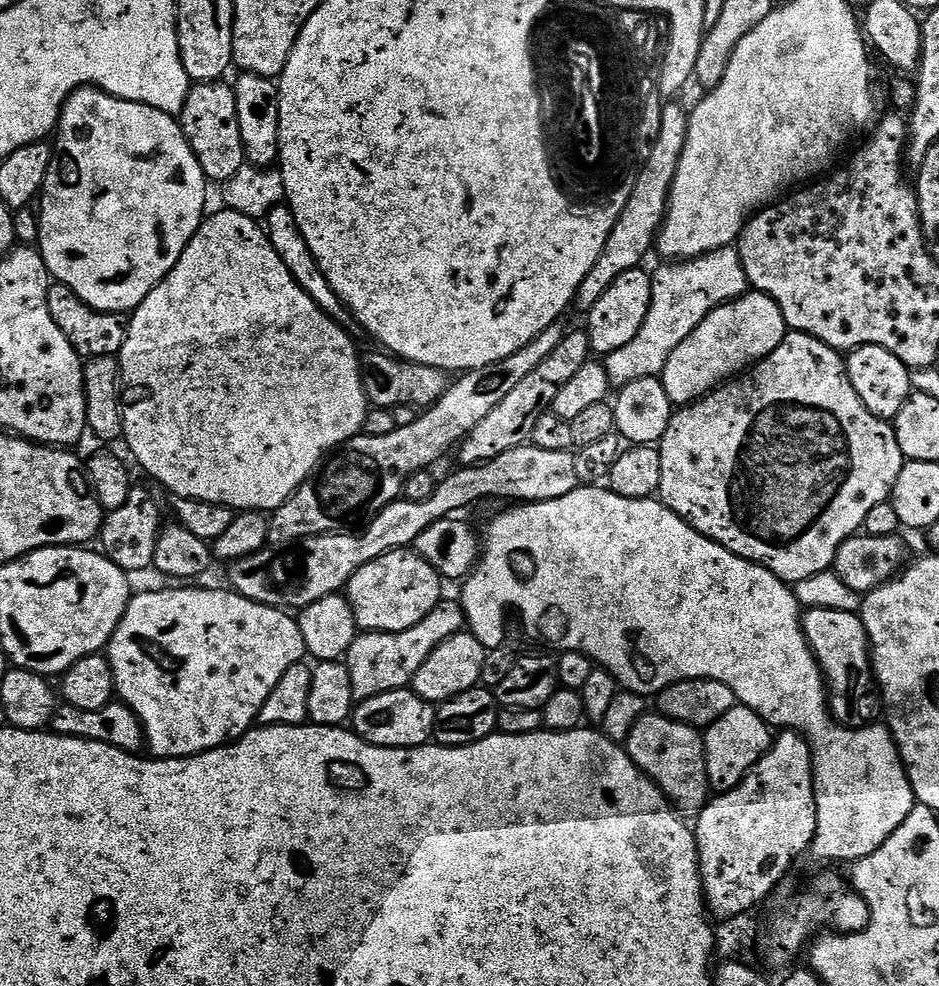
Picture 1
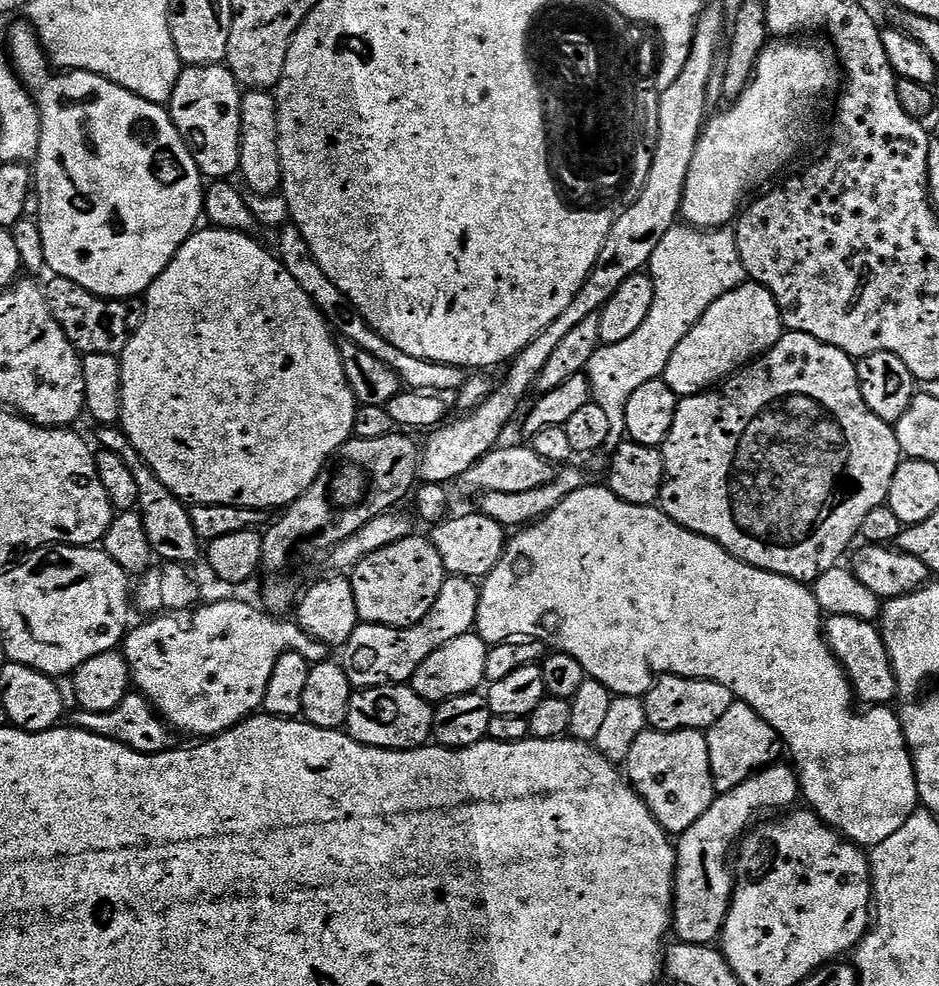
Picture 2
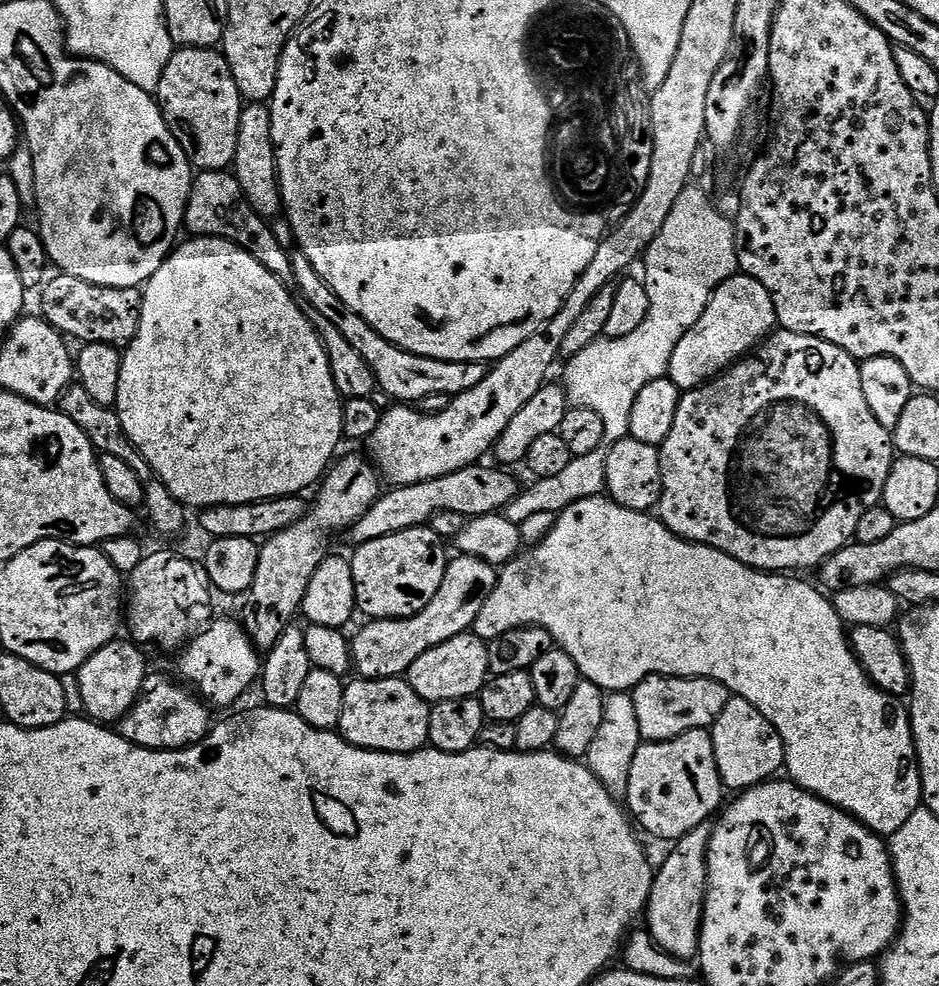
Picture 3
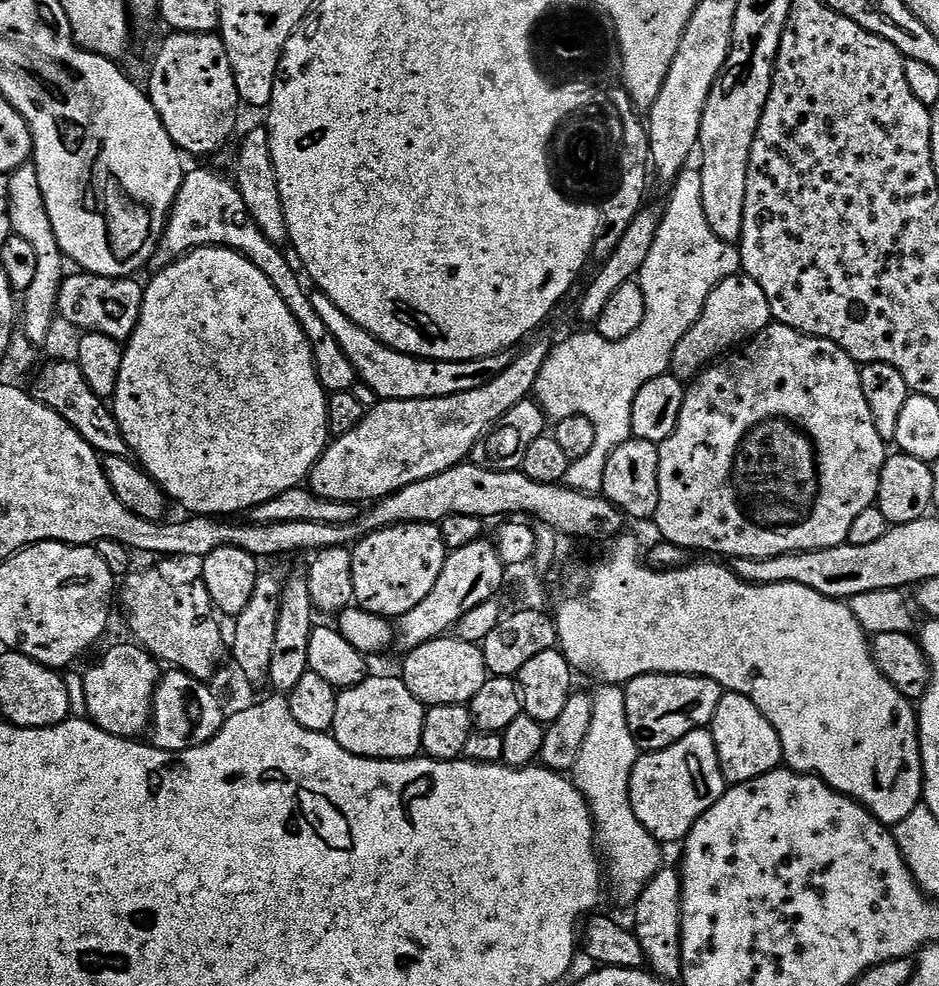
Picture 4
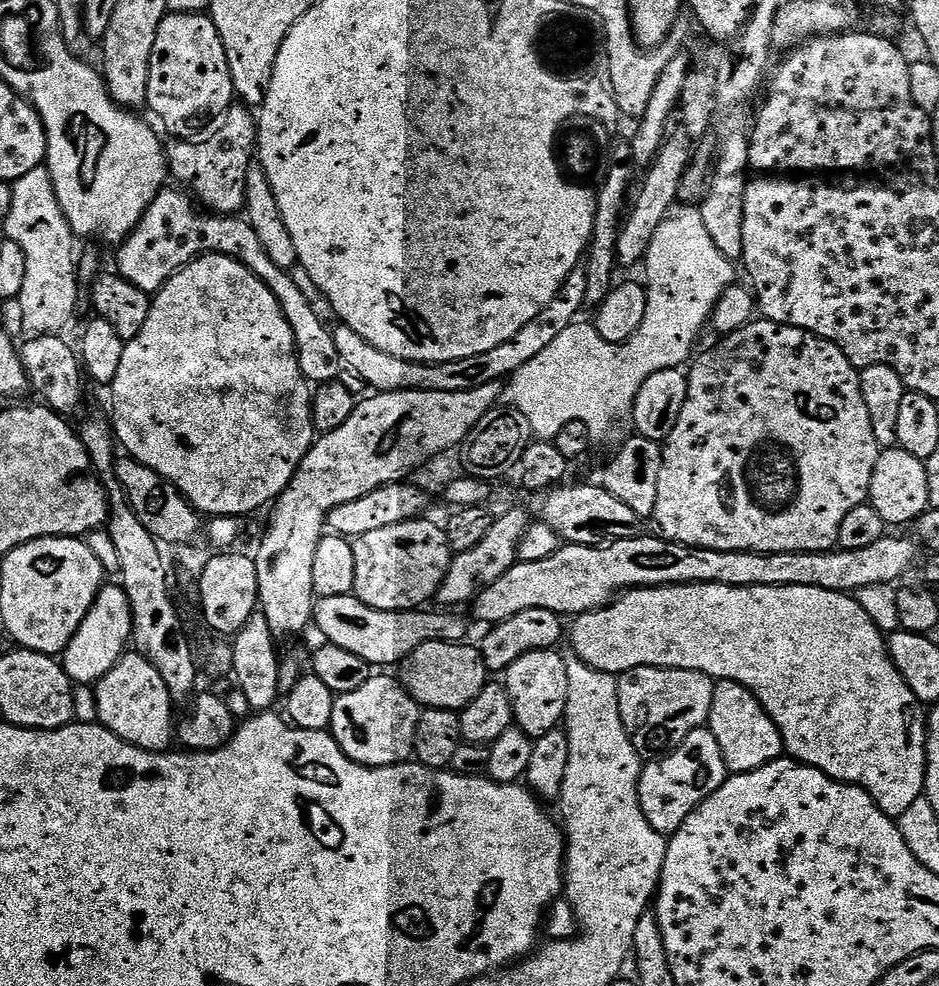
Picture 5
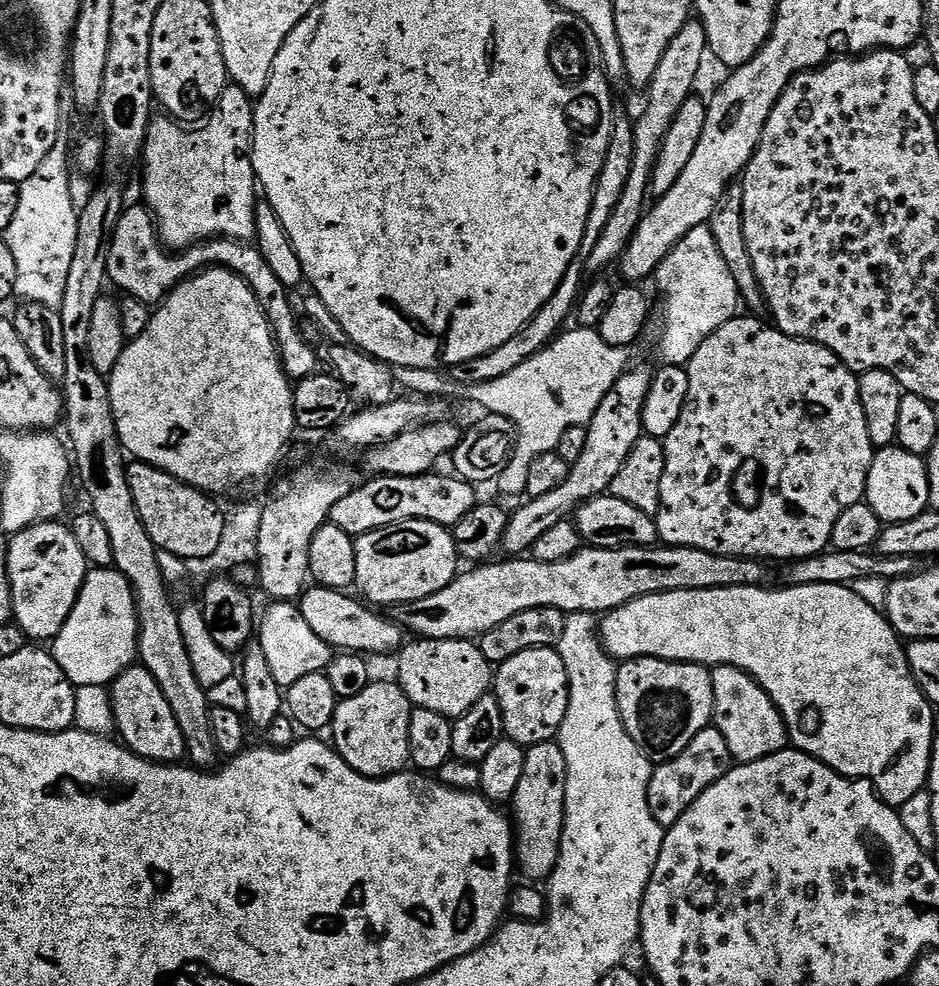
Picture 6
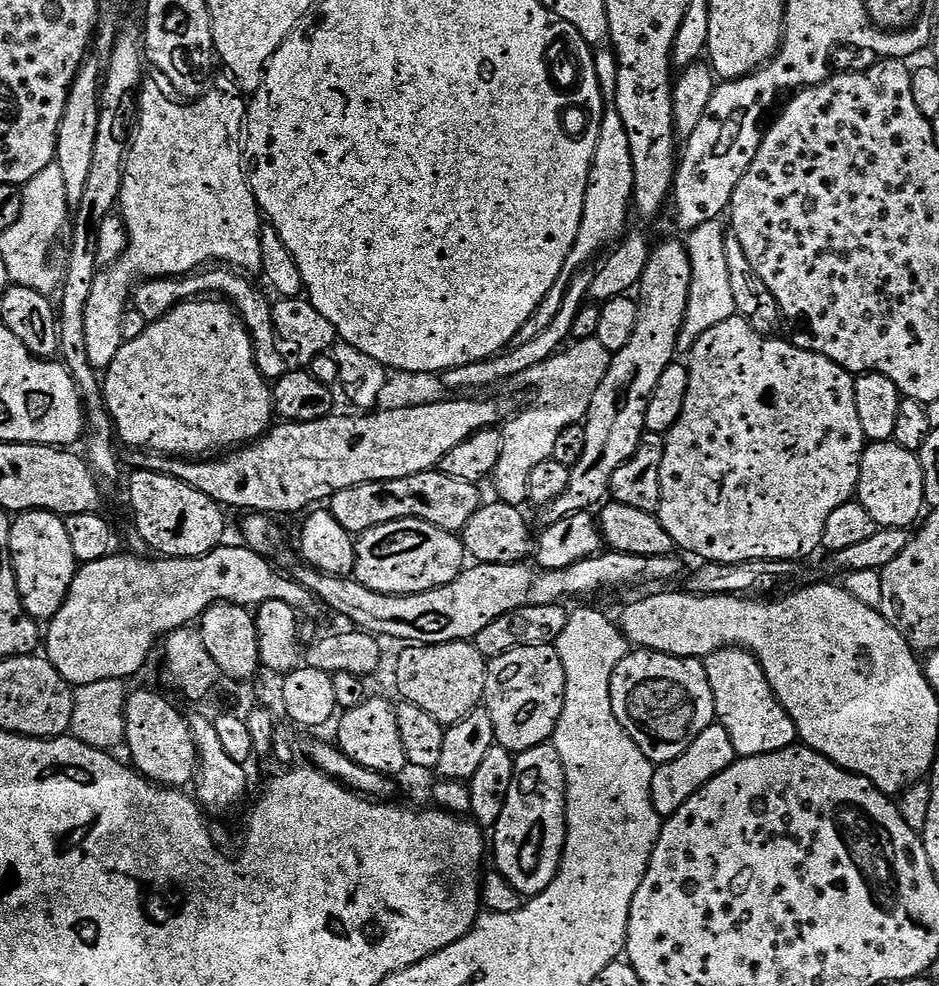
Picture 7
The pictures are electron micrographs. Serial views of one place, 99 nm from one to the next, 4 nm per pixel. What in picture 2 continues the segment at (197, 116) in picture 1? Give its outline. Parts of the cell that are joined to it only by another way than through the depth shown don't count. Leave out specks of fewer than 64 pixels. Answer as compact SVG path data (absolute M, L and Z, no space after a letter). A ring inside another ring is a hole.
M227 63L184 66L168 99L168 115L178 134L188 143L201 177L212 182L232 178L240 171L240 98L242 86Z

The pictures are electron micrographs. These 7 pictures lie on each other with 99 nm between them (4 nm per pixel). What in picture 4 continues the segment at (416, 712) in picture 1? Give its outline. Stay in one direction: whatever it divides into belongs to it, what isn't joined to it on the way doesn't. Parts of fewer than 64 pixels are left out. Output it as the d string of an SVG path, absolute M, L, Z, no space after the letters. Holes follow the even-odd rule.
M369 675L358 686L343 689L337 695L338 710L334 710L334 726L330 736L355 756L365 756L367 760L411 760L422 752L422 726L424 725L425 705L402 683L401 677Z

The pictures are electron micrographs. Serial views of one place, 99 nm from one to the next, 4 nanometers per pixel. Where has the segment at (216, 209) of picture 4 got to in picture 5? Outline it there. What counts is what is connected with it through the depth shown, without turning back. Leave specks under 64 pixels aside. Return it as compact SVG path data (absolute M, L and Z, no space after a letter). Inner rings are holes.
M168 186L156 195L154 202L150 202L146 214L123 244L119 245L117 252L120 253L116 256L114 268L118 275L134 282L138 290L149 294L159 292L160 287L175 272L179 272L191 260L197 260L202 255L233 256L264 282L270 294L274 294L274 298L278 298L278 306L282 306L290 322L290 330L294 334L298 366L302 366L302 374L308 383L319 386L341 379L342 365L338 350L334 347L332 328L314 314L313 307L298 290L290 272L282 270L282 266L276 265L266 255L262 241L258 239L258 234L254 234L254 226L250 226L243 215L222 216L201 210L187 191Z

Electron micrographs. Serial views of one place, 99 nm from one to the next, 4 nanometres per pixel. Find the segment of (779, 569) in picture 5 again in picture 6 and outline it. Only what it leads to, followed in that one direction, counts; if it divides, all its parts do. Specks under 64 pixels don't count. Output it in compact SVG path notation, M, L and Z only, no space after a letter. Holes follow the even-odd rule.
M653 546L651 548L596 548L585 547L575 552L568 560L543 564L531 558L504 558L501 564L484 562L473 572L461 571L442 590L409 604L398 604L391 609L391 619L395 620L405 633L425 640L472 640L494 630L498 622L522 614L522 610L535 608L557 608L564 613L590 612L607 614L629 604L640 596L653 596L659 592L678 590L710 590L711 588L733 588L734 586L763 585L765 565L750 556L723 556L710 554L706 550L693 548L673 548Z

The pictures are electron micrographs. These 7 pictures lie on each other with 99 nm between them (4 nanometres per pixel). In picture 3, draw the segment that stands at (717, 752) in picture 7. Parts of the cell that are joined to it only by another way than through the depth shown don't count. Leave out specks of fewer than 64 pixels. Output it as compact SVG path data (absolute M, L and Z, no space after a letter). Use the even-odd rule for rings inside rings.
M707 728L683 732L678 738L641 743L634 762L630 762L627 811L641 829L660 840L681 840L690 830L709 823L721 811L724 795L726 789L720 781L714 742Z

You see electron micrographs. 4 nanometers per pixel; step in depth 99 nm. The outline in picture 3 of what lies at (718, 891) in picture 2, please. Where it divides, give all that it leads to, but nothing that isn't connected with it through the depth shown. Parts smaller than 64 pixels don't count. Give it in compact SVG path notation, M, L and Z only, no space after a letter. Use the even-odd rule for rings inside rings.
M711 823L690 830L690 834L669 847L672 849L668 857L658 864L652 877L646 931L661 950L676 959L692 962L700 955L700 927L708 889L708 843L711 837Z

